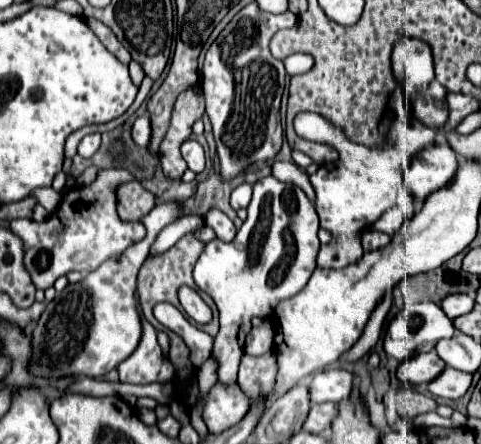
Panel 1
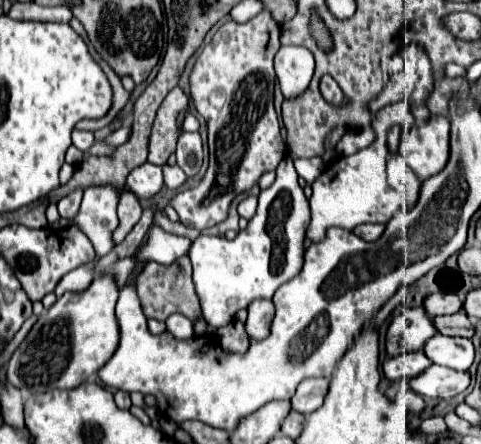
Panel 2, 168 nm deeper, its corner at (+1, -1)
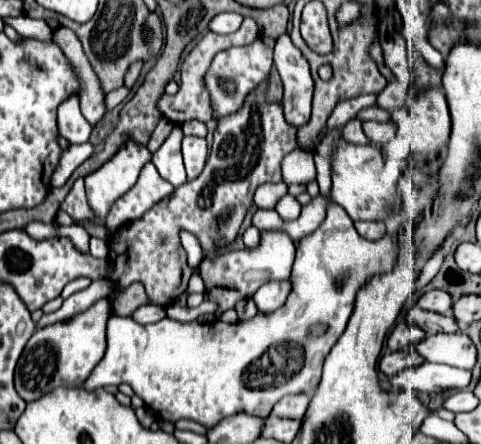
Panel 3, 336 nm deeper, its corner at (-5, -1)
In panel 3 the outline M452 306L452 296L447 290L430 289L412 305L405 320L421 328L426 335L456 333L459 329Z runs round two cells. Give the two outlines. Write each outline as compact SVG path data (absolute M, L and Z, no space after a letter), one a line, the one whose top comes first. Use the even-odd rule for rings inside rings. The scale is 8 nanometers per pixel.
M430 289L429 292L422 294L415 303L419 308L437 312L445 316L453 316L452 296L445 289Z
M415 303L408 310L405 320L421 328L426 335L456 333L459 330L456 319L453 316L445 316L437 312L424 310Z

